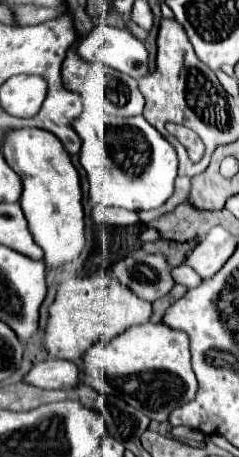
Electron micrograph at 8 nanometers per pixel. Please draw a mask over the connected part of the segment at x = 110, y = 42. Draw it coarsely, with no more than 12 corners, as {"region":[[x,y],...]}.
{"region":[[97,25],[77,47],[85,61],[141,79],[149,53],[127,29]]}

